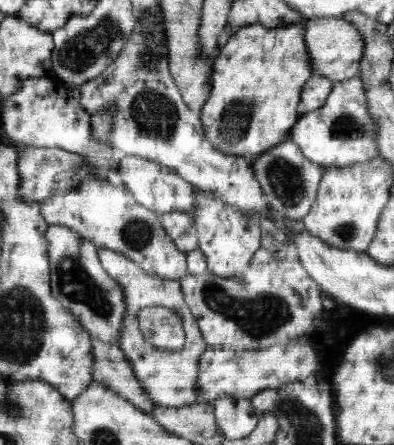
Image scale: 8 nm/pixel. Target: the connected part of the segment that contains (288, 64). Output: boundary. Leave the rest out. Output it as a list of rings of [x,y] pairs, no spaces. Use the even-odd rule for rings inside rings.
[[[305,19],[301,24],[286,24],[284,28],[267,29],[262,25],[248,25],[234,33],[221,48],[211,74],[211,92],[200,113],[206,139],[220,153],[246,156],[251,162],[266,150],[290,138],[292,128],[302,114],[302,90],[312,75],[304,40]]]

